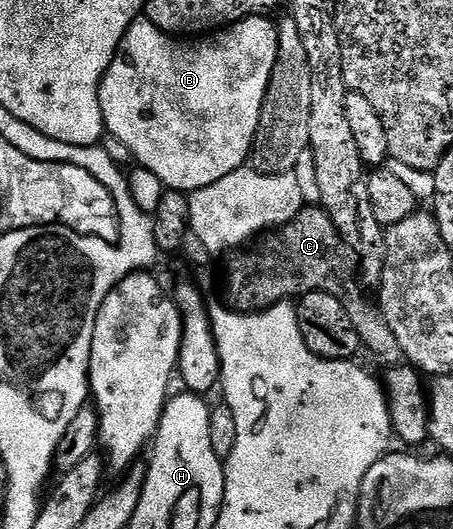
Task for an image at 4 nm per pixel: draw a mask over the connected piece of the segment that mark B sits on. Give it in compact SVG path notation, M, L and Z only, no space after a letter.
M270 16L250 17L244 21L238 21L225 29L212 32L210 35L200 36L198 39L180 39L178 36L159 29L146 19L133 22L129 31L123 36L119 44L119 52L115 54L113 63L107 68L107 76L100 86L100 97L103 107L103 123L108 134L111 133L139 160L138 164L148 169L153 175L157 175L159 182L168 190L188 195L198 194L200 189L209 187L225 175L244 168L248 164L247 156L253 153L255 137L259 134L259 121L263 118L263 105L267 102L267 89L271 86L271 76L274 75L279 64L279 27Z

